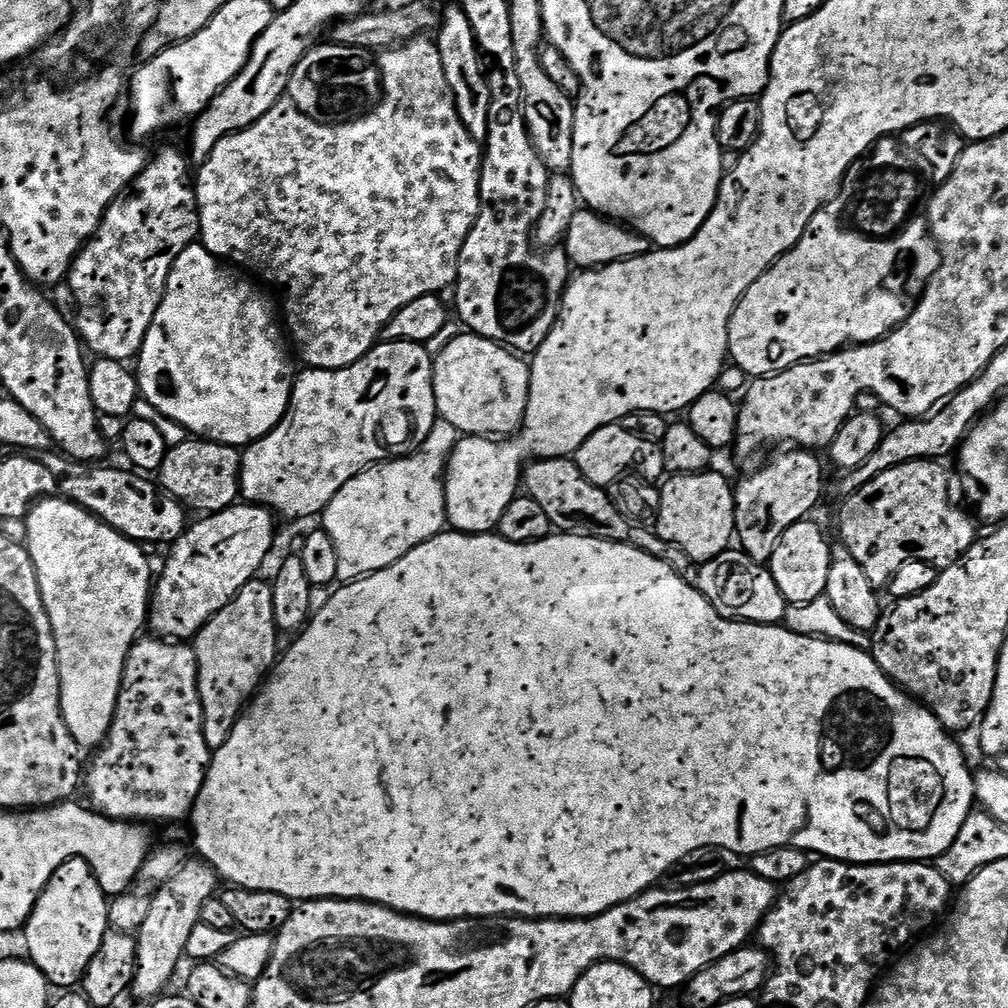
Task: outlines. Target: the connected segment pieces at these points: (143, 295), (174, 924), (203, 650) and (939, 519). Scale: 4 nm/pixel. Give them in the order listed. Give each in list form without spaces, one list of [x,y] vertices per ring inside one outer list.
[[[164,148],[149,159],[142,174],[109,206],[96,233],[81,248],[66,277],[67,287],[72,287],[72,296],[80,307],[80,313],[74,316],[74,327],[83,347],[91,355],[93,352],[93,357],[125,362],[139,357],[150,322],[154,322],[154,314],[158,314],[170,270],[178,254],[182,254],[186,246],[197,243],[199,235],[200,208],[196,205],[196,185],[189,157],[176,148]]]
[[[199,858],[185,859],[184,864],[164,884],[155,889],[150,896],[150,911],[140,931],[135,933],[138,946],[136,976],[132,979],[131,995],[140,1000],[152,1002],[165,991],[164,987],[172,980],[180,960],[185,959],[186,941],[189,940],[194,926],[200,923],[202,906],[217,895],[218,877],[215,870]]]
[[[257,578],[250,581],[225,608],[218,610],[210,622],[194,638],[196,661],[198,662],[198,694],[202,702],[202,730],[209,748],[215,750],[226,746],[226,738],[234,730],[244,709],[252,703],[253,696],[260,690],[269,672],[272,671],[277,659],[276,636],[278,629],[274,622],[274,594],[272,585],[267,579]]]
[[[912,460],[909,464],[899,464],[878,474],[843,501],[845,504],[840,508],[839,543],[844,544],[850,554],[854,554],[854,559],[860,563],[866,578],[870,578],[876,589],[887,589],[894,574],[898,574],[898,569],[911,560],[921,560],[936,565],[937,569],[946,569],[958,562],[958,558],[962,558],[962,554],[966,554],[966,550],[970,550],[977,540],[977,521],[972,521],[952,501],[952,492],[948,489],[948,472],[940,464],[943,463],[936,460]]]

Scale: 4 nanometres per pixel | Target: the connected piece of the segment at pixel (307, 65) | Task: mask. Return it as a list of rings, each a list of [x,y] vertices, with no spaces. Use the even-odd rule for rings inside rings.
[[[320,42],[300,59],[290,74],[287,99],[319,124],[349,124],[358,120],[382,95],[380,65],[367,48]]]

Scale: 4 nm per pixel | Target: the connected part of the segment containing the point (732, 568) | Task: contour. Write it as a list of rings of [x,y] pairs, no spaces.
[[[723,552],[718,554],[718,558],[710,558],[699,565],[699,569],[696,588],[722,618],[741,620],[747,624],[780,624],[783,621],[789,604],[782,598],[782,590],[778,590],[774,574],[765,565],[750,559],[745,552]]]

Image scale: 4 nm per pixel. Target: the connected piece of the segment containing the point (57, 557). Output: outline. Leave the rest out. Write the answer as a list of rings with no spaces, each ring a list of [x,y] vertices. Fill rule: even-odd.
[[[49,498],[47,500],[38,500],[33,504],[26,517],[28,524],[28,540],[26,547],[30,558],[34,562],[34,570],[38,574],[38,586],[42,594],[42,602],[46,606],[46,614],[50,618],[50,626],[54,630],[54,642],[56,643],[56,661],[60,667],[60,705],[62,706],[62,718],[70,730],[70,734],[75,738],[81,749],[91,750],[99,749],[108,737],[110,726],[114,722],[116,713],[116,703],[118,694],[122,686],[122,674],[124,673],[124,663],[128,657],[128,652],[132,645],[136,643],[141,635],[140,631],[145,631],[148,618],[148,609],[150,607],[150,597],[154,587],[154,568],[148,565],[148,556],[143,547],[137,544],[135,540],[128,540],[121,532],[115,532],[110,526],[103,524],[98,517],[92,516],[82,506],[71,504],[68,500],[59,498]]]

